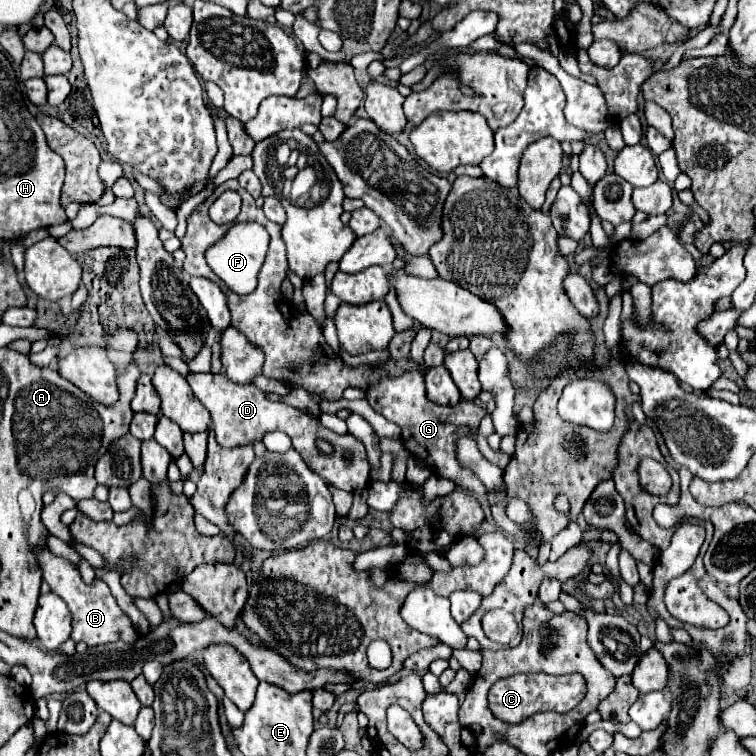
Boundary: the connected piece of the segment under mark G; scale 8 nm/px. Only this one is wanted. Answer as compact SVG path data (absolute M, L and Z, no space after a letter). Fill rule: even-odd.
M236 179L218 185L216 193L190 215L188 231L182 239L182 251L186 253L184 271L188 275L194 275L194 277L206 277L206 279L214 281L216 285L220 285L220 289L228 297L228 307L230 307L230 313L232 313L232 325L236 329L240 329L248 337L248 341L252 341L252 343L256 343L258 347L264 349L264 355L266 355L266 361L264 361L264 367L262 367L264 377L282 381L288 387L302 387L310 395L318 395L326 401L338 401L338 399L342 399L344 389L358 387L360 391L366 393L368 403L374 411L378 411L388 421L394 421L402 427L404 447L416 459L430 465L436 475L454 481L456 485L460 485L462 489L466 489L474 495L486 495L488 493L488 489L480 483L480 479L472 471L458 465L456 455L454 455L454 441L458 439L456 429L460 425L470 425L472 435L476 435L478 423L486 415L486 409L482 405L476 405L476 401L466 401L466 399L460 399L460 403L456 403L456 407L442 407L442 405L432 403L424 393L424 375L420 371L406 371L404 375L392 377L384 367L386 361L370 363L370 365L358 365L358 367L346 365L334 353L334 349L330 349L330 345L324 341L322 329L310 313L300 313L298 309L292 309L286 301L276 301L276 287L280 287L280 283L286 279L286 271L288 271L286 247L284 247L282 235L280 235L280 225L276 225L276 223L272 223L264 217L262 209L256 207L254 197L246 189L242 189ZM226 189L236 189L242 195L242 211L232 223L217 225L212 223L212 219L208 217L208 209L212 205L212 201ZM247 221L256 221L256 223L264 225L272 239L270 239L270 249L268 249L266 261L264 261L260 275L258 275L256 291L252 295L240 297L240 295L232 293L228 287L224 287L224 283L220 283L220 279L216 279L216 275L212 275L212 269L208 267L204 253L208 251L208 247L212 247L212 243L222 239L222 235L234 223Z

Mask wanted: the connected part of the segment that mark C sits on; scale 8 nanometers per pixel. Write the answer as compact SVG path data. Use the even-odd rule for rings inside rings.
M545 673L516 674L497 681L488 693L489 708L499 719L518 724L535 713L558 711L566 713L580 703L586 693L582 675L549 675Z

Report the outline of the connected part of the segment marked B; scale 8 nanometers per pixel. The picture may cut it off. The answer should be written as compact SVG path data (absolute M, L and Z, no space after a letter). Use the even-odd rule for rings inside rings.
M40 549L38 553L38 563L44 571L44 581L50 585L50 589L60 595L64 599L64 603L68 605L70 613L72 613L72 639L74 641L84 641L88 647L96 647L96 645L106 645L106 643L114 643L114 641L124 641L124 643L136 643L138 633L130 621L130 617L118 607L116 599L112 597L108 585L100 579L96 579L92 585L86 585L78 573L78 569L68 563L62 557L52 555L48 549Z

